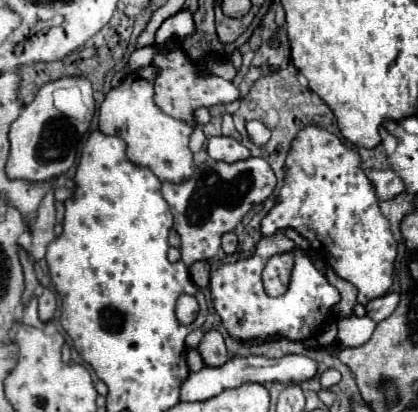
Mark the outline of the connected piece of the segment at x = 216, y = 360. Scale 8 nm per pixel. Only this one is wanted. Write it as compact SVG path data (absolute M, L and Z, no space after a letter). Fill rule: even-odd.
M208 331L204 333L200 345L198 345L198 351L204 359L204 365L206 367L220 367L228 361L228 353L226 353L226 345L224 345L224 339L218 331Z

